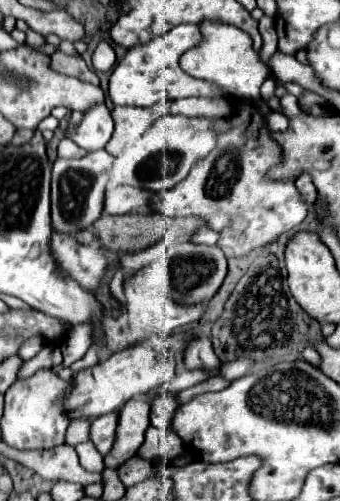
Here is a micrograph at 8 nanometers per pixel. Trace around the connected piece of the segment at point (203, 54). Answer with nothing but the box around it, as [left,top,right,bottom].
[181,20,271,102]

